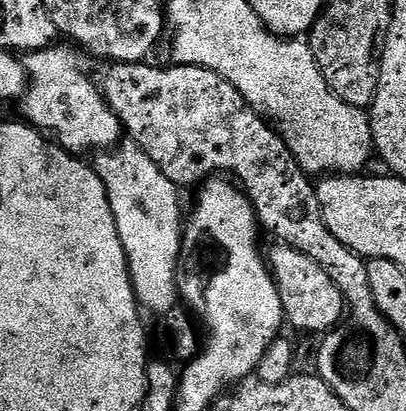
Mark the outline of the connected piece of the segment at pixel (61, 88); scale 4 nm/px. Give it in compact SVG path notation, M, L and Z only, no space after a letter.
M56 44L44 50L30 51L22 59L28 80L27 91L17 106L18 113L19 110L23 113L20 114L22 121L44 135L56 134L58 145L76 156L87 156L87 153L120 145L125 131L103 95L100 83L91 79L92 59L74 45L63 45L67 46Z

